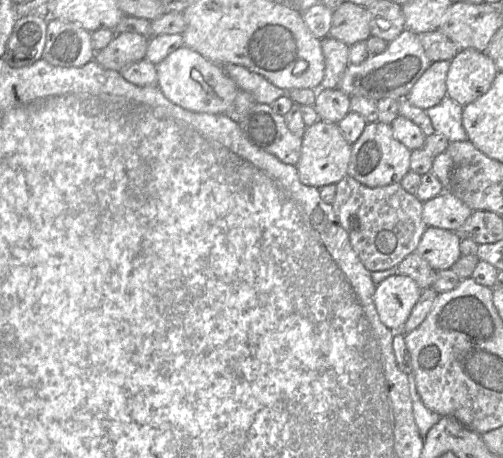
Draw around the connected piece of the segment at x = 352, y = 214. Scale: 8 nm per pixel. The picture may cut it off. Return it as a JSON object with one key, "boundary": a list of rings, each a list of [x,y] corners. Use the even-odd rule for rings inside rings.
{"boundary":[[[346,175],[336,184],[332,208],[341,226],[349,235],[353,250],[369,272],[383,271],[396,267],[409,254],[414,253],[427,228],[422,218],[423,202],[416,194],[410,194],[399,183],[380,187],[368,187]]]}

